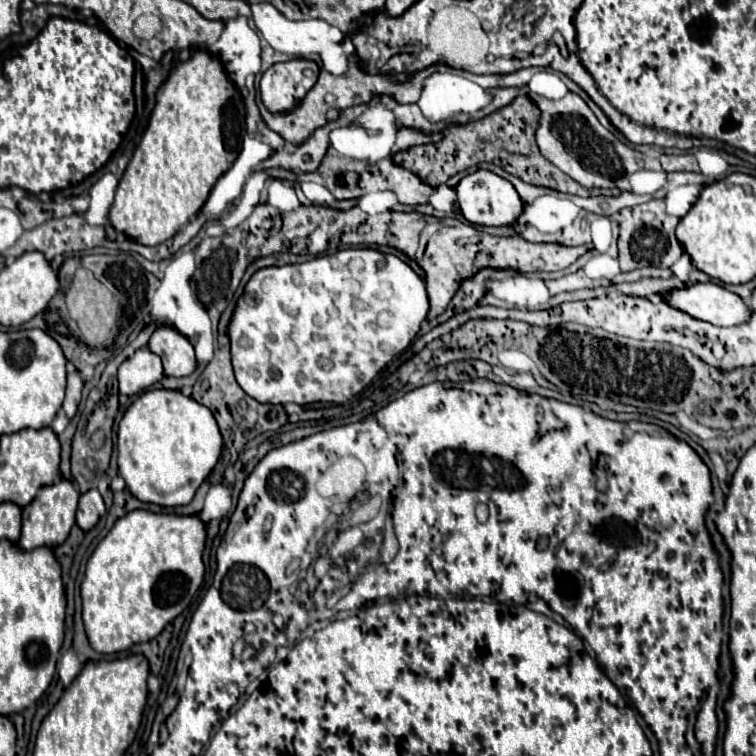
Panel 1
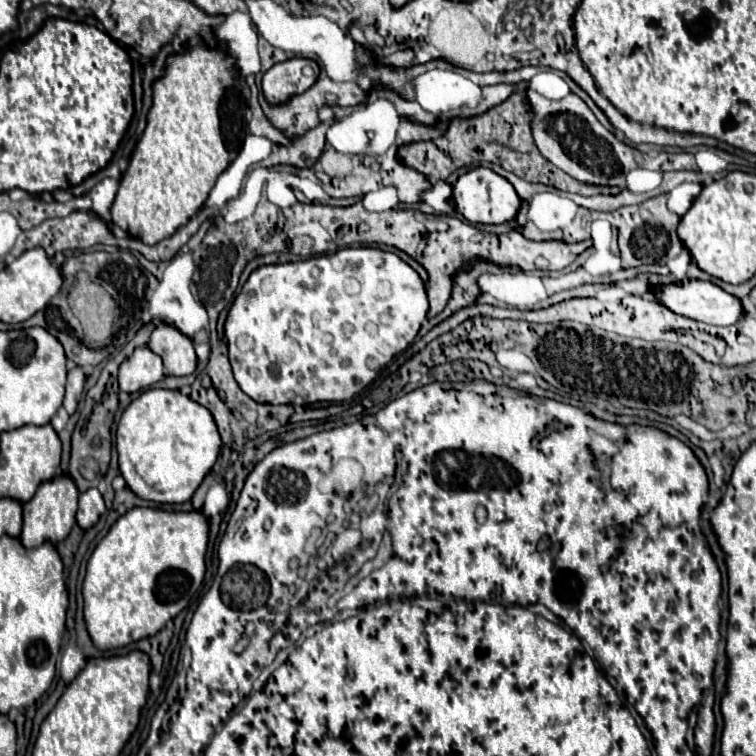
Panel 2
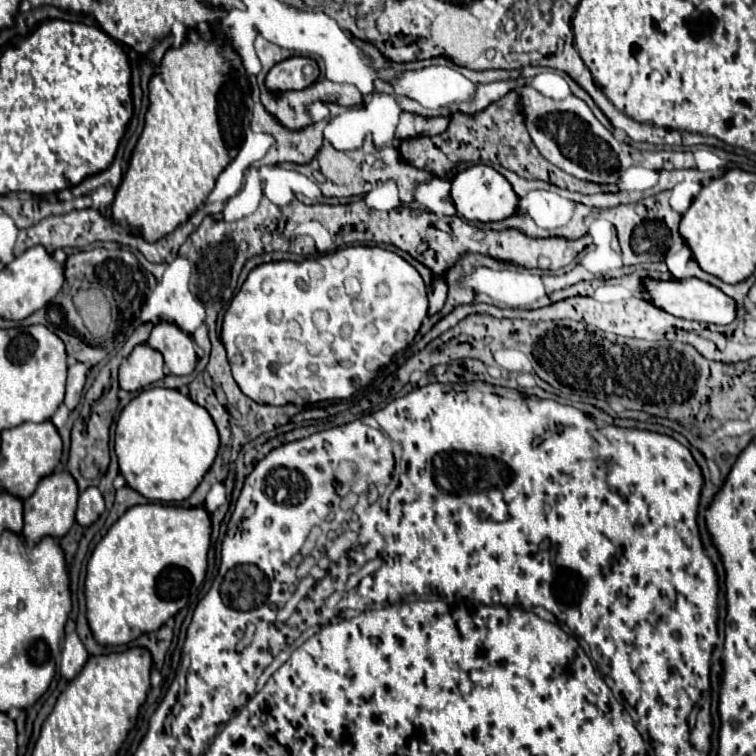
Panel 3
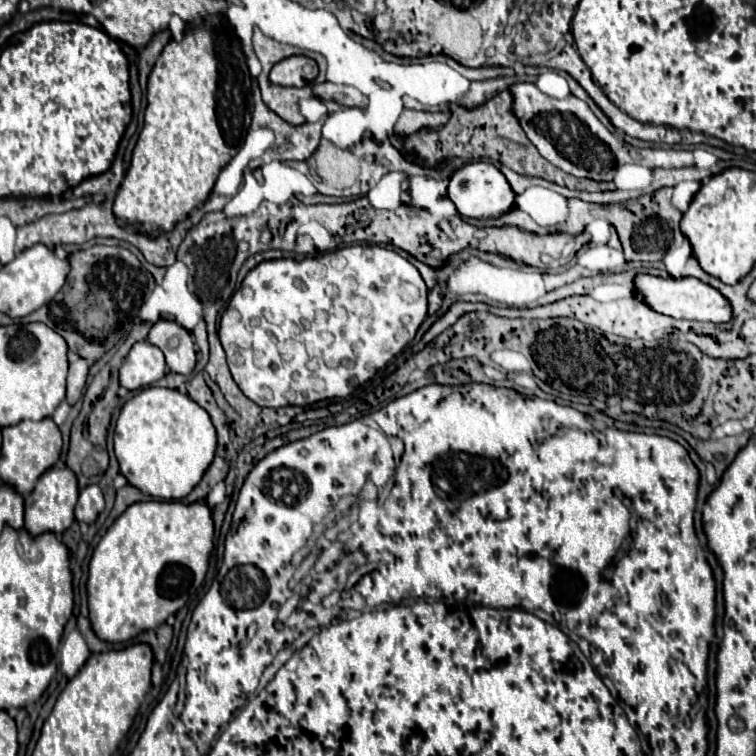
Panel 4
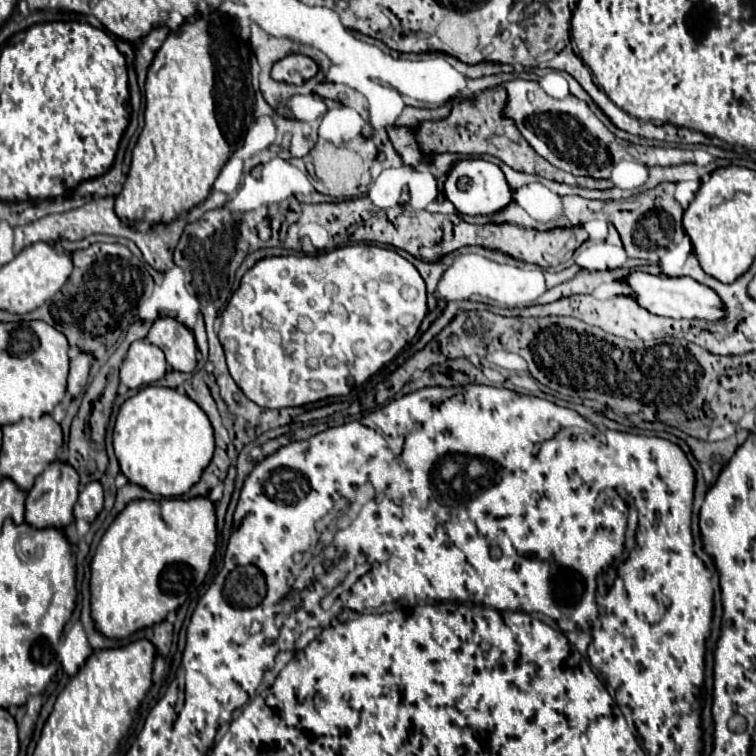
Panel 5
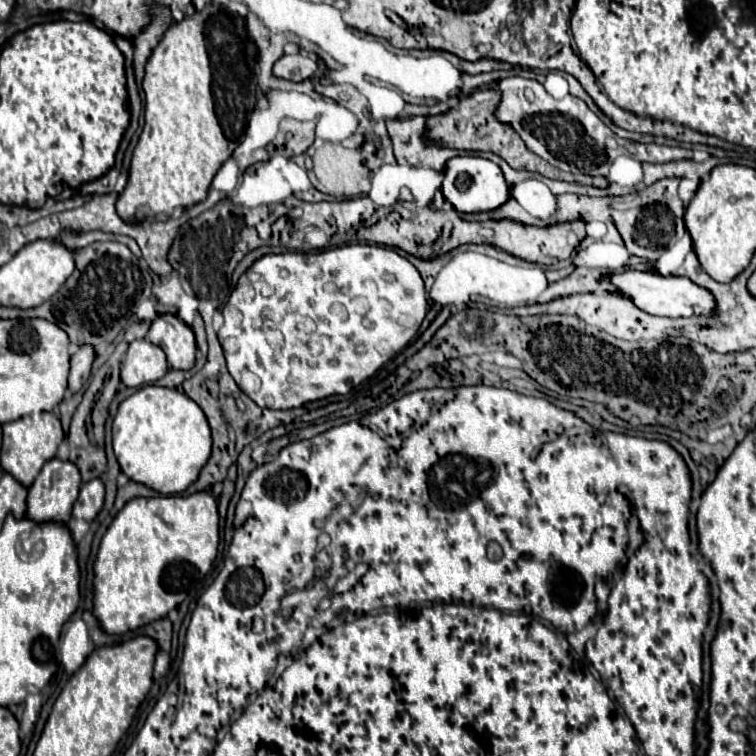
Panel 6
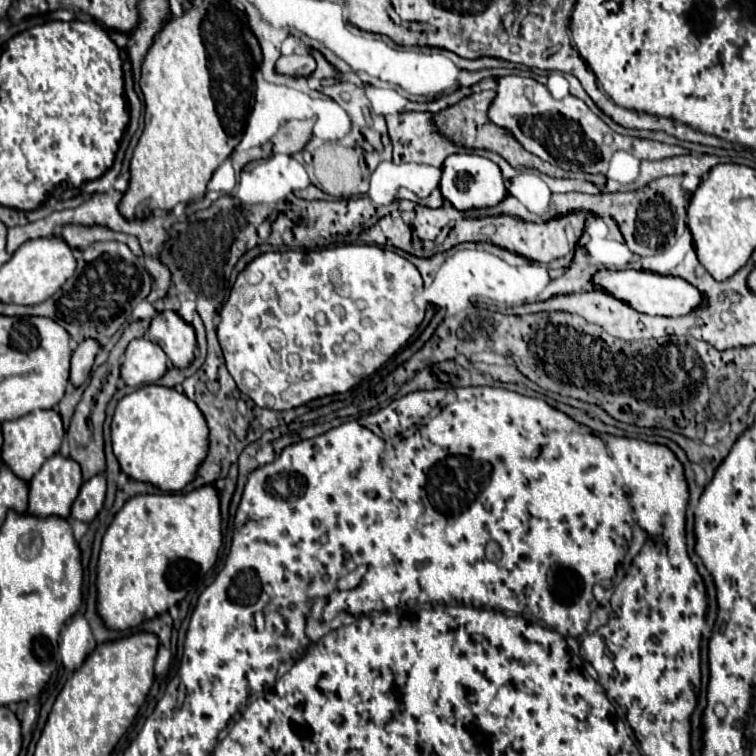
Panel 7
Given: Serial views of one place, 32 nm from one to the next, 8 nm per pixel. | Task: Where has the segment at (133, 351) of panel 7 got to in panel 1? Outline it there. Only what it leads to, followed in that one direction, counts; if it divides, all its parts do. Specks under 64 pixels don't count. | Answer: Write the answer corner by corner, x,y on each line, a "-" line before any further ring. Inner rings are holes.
146,346
136,350
134,356
124,360
118,368
118,382
120,382
120,392
122,394
138,394
154,386
160,378
164,376
162,372
162,360
154,356

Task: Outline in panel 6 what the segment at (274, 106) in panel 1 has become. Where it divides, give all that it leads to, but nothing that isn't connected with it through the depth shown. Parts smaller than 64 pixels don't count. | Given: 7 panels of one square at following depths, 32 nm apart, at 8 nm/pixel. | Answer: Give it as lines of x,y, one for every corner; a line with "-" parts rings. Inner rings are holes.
282,56
274,64
274,76
294,80
294,82
310,78
314,76
314,72
316,72
316,60
308,56

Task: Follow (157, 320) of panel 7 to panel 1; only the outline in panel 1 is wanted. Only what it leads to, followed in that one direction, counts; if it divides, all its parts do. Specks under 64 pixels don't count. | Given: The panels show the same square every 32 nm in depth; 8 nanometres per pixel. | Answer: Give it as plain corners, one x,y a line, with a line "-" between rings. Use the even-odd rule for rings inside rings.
158,326
150,336
148,348
162,358
166,376
190,376
196,370
194,346
176,328

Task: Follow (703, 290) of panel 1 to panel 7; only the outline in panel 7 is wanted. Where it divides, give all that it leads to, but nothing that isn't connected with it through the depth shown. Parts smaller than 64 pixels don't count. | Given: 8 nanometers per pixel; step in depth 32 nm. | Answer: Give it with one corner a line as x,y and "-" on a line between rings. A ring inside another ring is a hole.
598,270
592,274
592,284
602,288
606,294
630,304
636,312
660,314
660,316
682,316
702,304
702,294
682,278
660,276
646,270

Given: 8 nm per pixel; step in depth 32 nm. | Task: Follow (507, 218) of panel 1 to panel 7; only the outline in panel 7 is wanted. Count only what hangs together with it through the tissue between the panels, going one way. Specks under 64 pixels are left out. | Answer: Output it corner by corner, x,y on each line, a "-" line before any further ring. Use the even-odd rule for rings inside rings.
454,154
448,156
442,164
442,180
440,180
440,192
444,200
448,200
458,210
470,210
470,208
486,208
498,204
506,196
506,186
500,168
478,154

